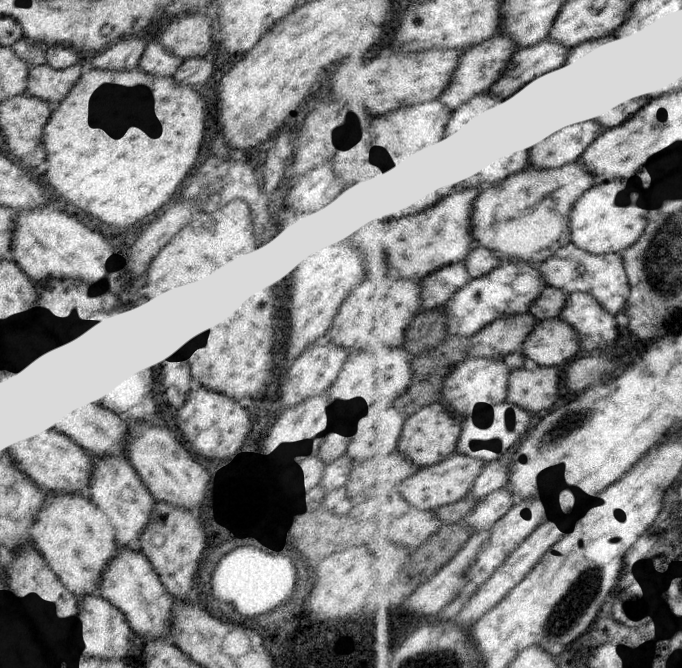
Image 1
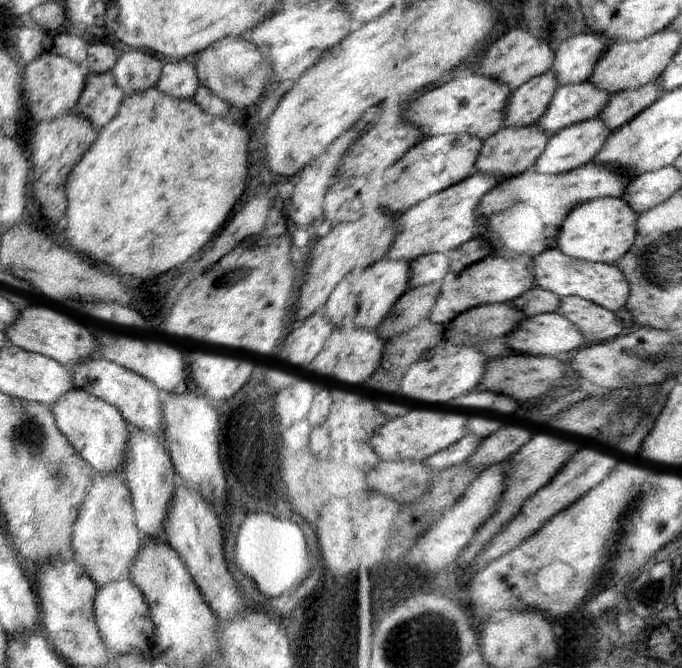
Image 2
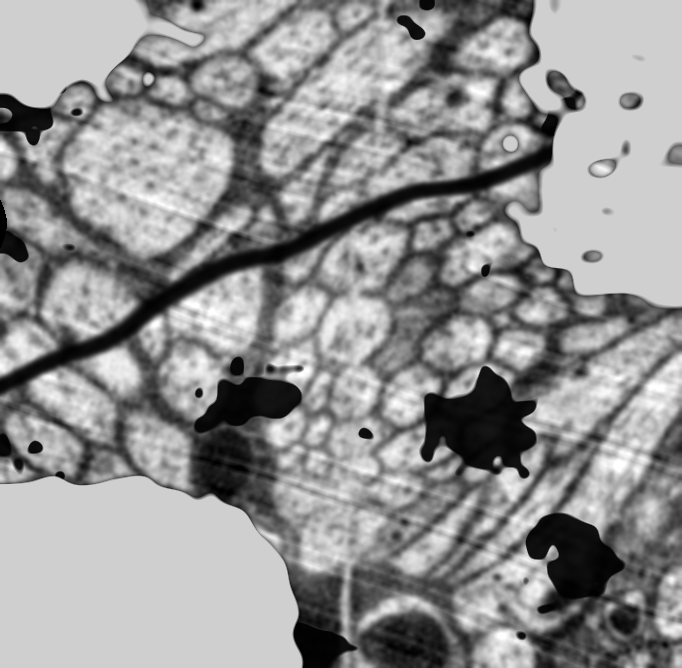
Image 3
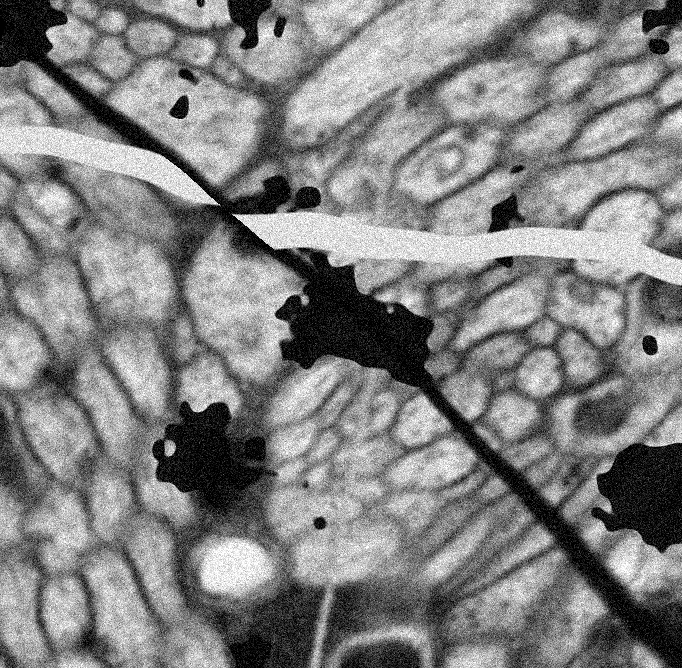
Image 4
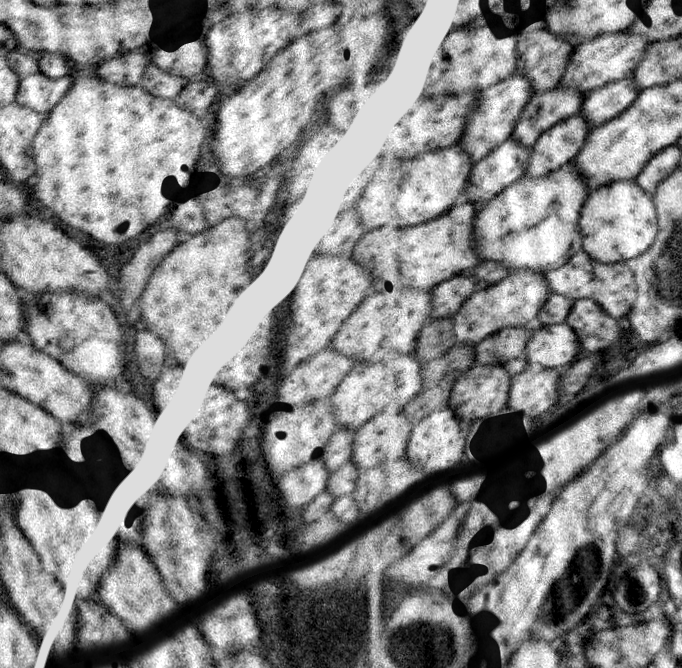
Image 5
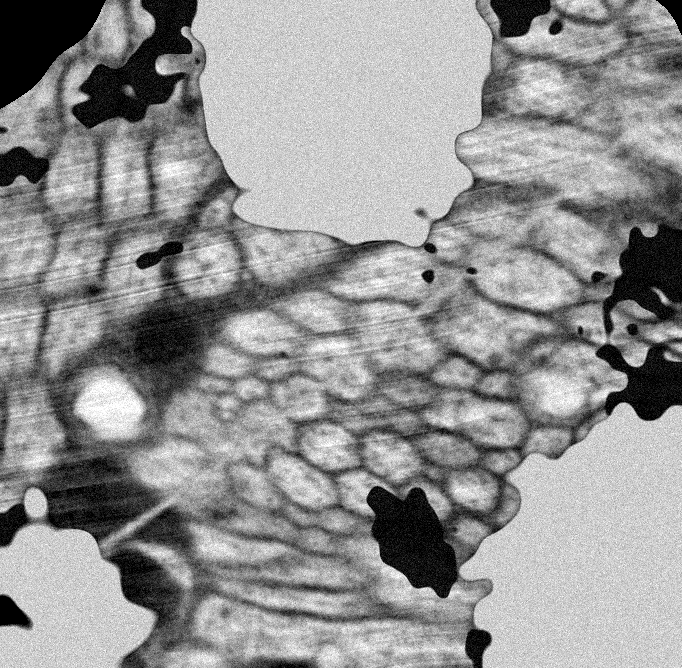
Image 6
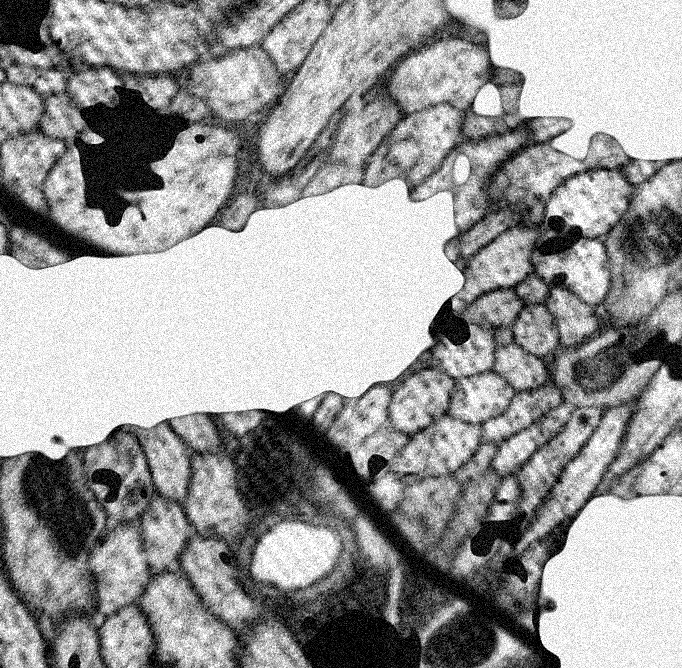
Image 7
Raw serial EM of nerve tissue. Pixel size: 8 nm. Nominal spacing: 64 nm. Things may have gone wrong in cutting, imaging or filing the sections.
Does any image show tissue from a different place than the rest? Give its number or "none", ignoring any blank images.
none

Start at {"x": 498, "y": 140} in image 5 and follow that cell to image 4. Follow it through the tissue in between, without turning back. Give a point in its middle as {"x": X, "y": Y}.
{"x": 574, "y": 77}

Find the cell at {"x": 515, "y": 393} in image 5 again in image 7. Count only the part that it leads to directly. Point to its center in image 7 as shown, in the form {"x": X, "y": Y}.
{"x": 521, "y": 370}

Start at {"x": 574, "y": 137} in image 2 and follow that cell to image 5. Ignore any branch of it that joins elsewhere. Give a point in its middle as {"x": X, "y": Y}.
{"x": 562, "y": 146}

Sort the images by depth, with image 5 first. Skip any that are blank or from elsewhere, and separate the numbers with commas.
5, 1, 6, 3, 2, 4, 7

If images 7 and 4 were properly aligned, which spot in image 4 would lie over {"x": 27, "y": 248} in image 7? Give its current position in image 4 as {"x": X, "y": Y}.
{"x": 36, "y": 207}

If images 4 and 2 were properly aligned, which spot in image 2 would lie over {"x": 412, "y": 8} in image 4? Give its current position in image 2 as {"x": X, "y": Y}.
{"x": 393, "y": 21}

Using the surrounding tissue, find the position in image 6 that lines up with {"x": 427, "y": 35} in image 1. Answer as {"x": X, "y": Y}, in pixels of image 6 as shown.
{"x": 623, "y": 236}

